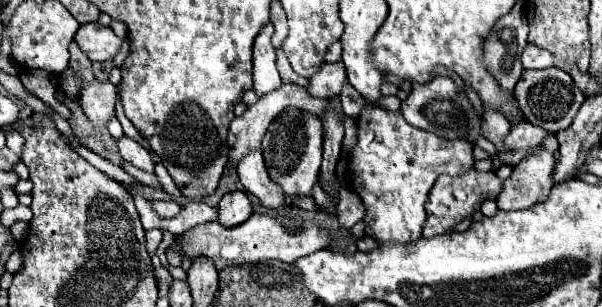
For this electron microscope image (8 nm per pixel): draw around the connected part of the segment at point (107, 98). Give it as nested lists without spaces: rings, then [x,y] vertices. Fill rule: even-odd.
[[[93,80],[91,84],[87,84],[81,90],[81,108],[85,112],[85,116],[89,118],[89,122],[103,130],[107,128],[107,124],[111,122],[113,114],[115,114],[115,98],[117,98],[117,86],[113,86],[109,80],[99,82]]]

